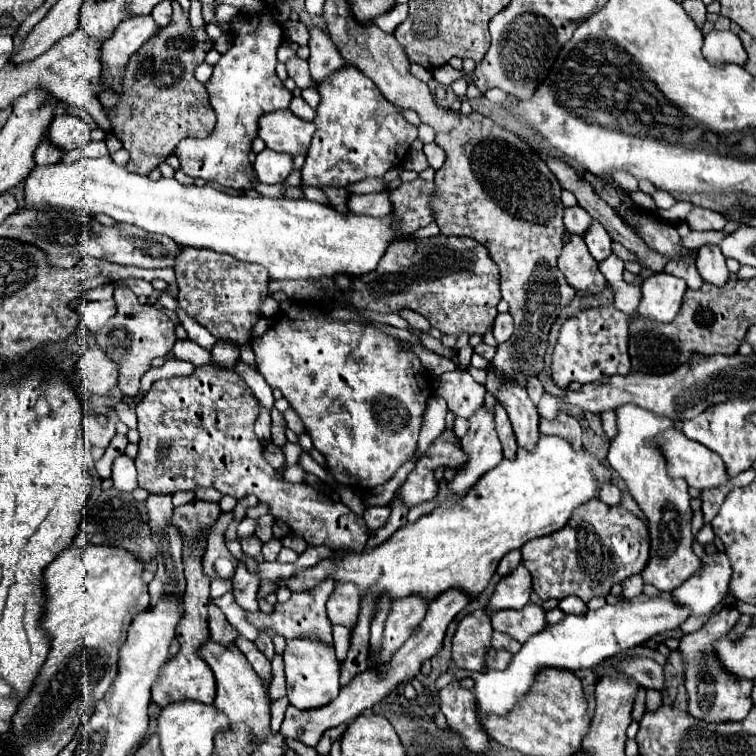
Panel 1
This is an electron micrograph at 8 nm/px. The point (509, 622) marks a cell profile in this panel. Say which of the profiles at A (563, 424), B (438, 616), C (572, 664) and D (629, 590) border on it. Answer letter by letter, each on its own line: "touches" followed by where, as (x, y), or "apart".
A: apart
B: apart
C: touches (534, 634)
D: apart

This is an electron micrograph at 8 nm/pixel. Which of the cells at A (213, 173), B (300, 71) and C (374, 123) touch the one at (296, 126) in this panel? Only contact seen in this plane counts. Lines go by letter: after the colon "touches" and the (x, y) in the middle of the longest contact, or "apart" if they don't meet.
A: touches (265, 114)
B: apart
C: touches (311, 138)

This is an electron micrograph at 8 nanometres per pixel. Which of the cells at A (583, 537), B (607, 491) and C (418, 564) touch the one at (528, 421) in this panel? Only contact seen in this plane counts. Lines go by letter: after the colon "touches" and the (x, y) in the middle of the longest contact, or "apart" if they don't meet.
A: apart
B: apart
C: touches (531, 450)

